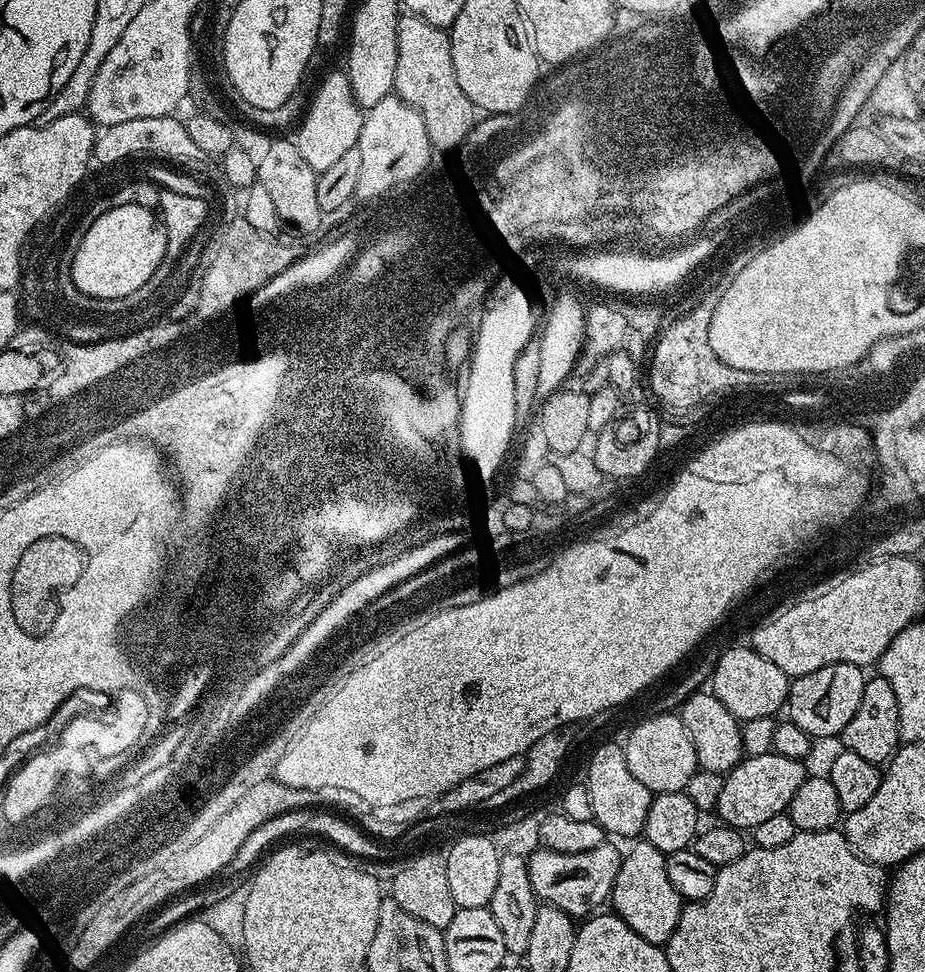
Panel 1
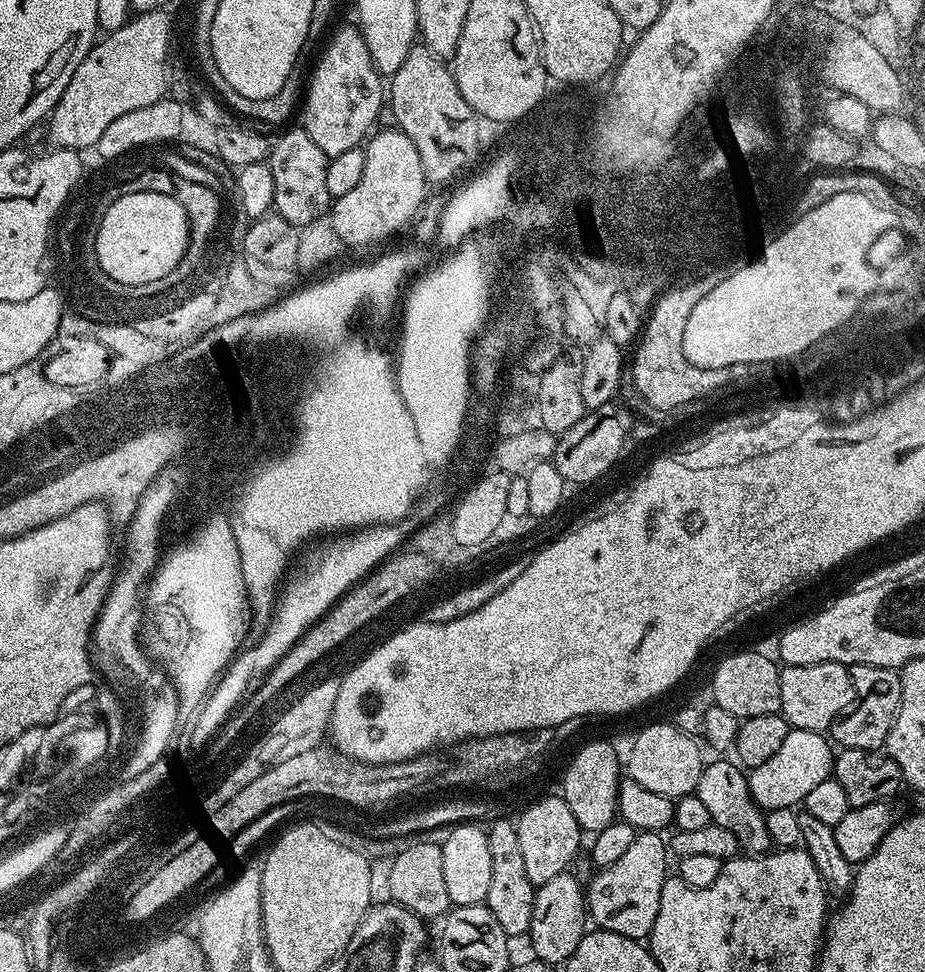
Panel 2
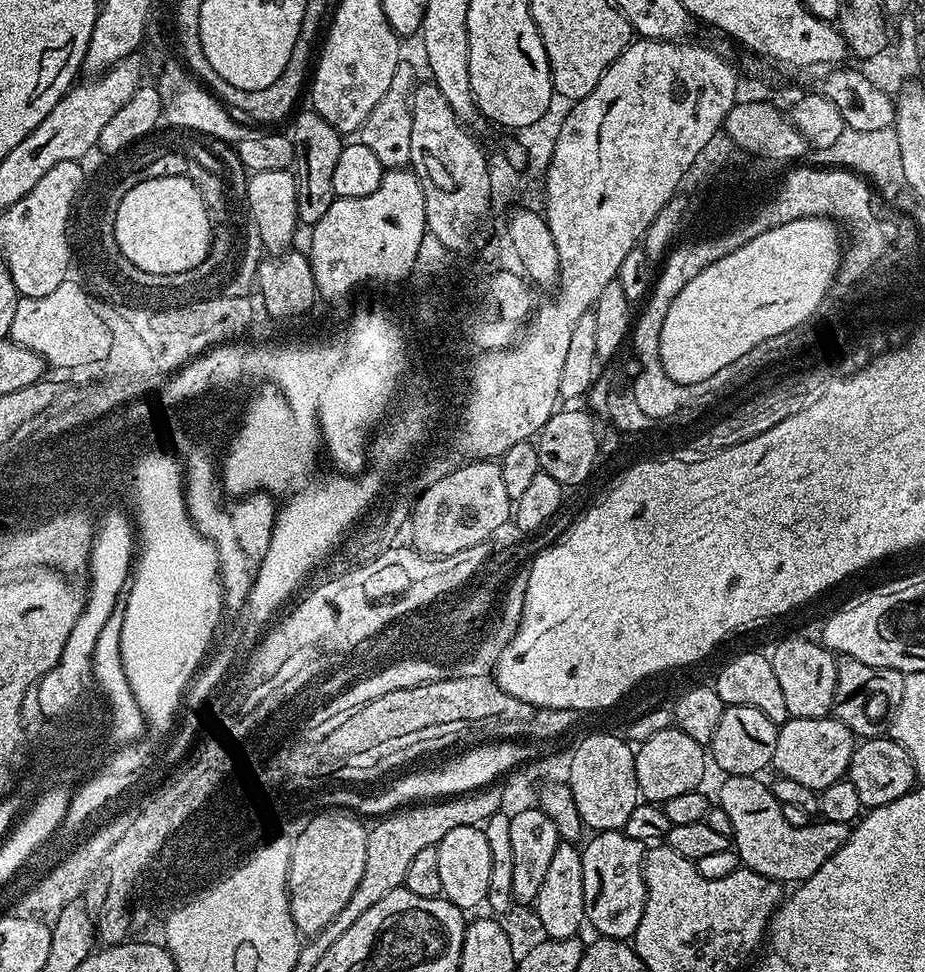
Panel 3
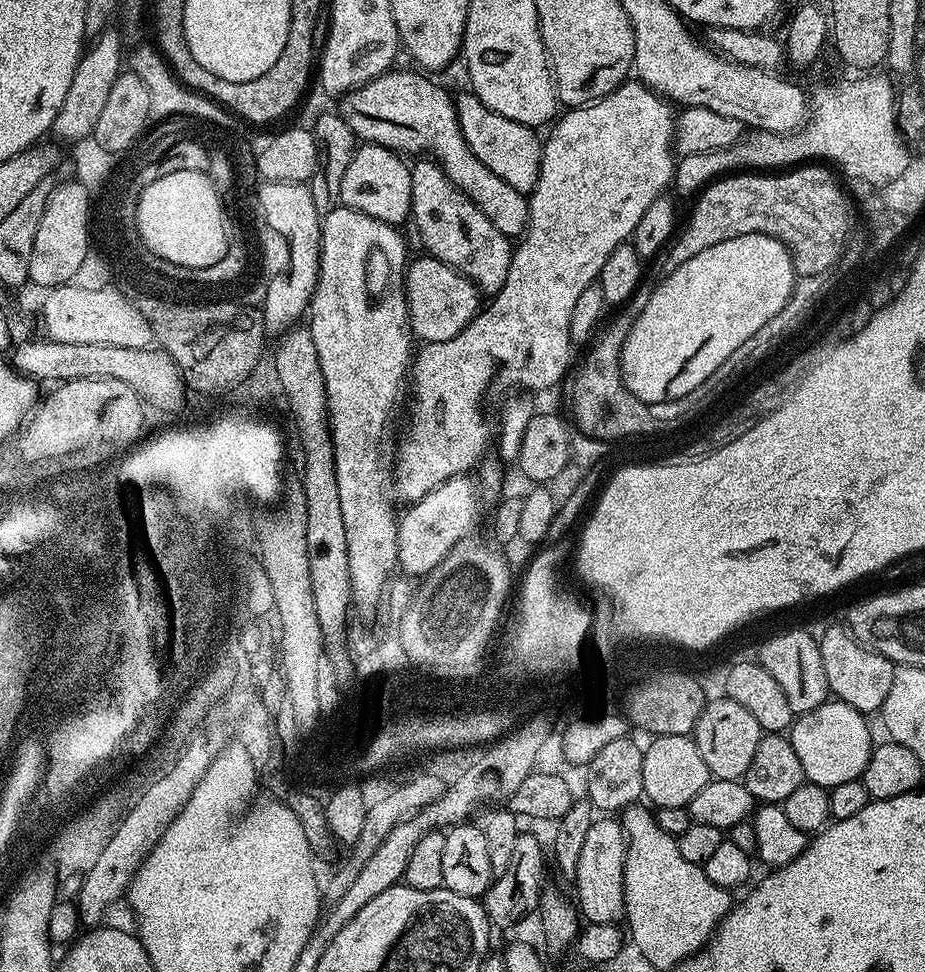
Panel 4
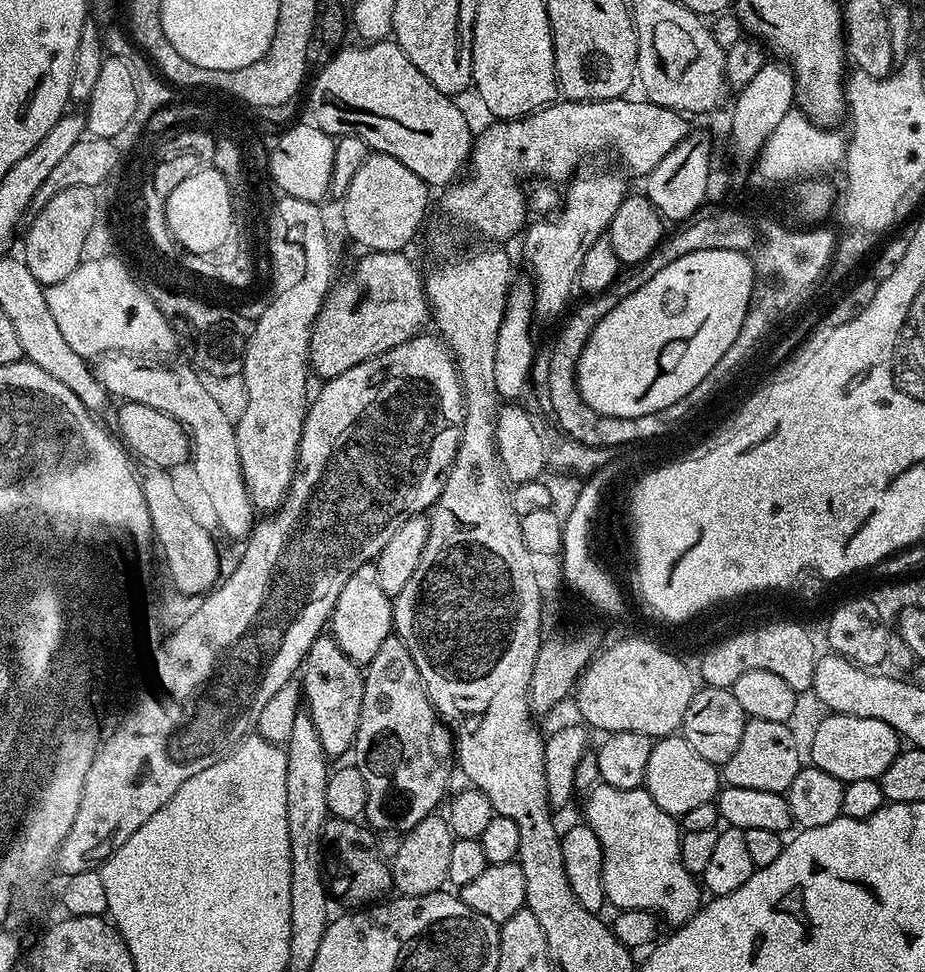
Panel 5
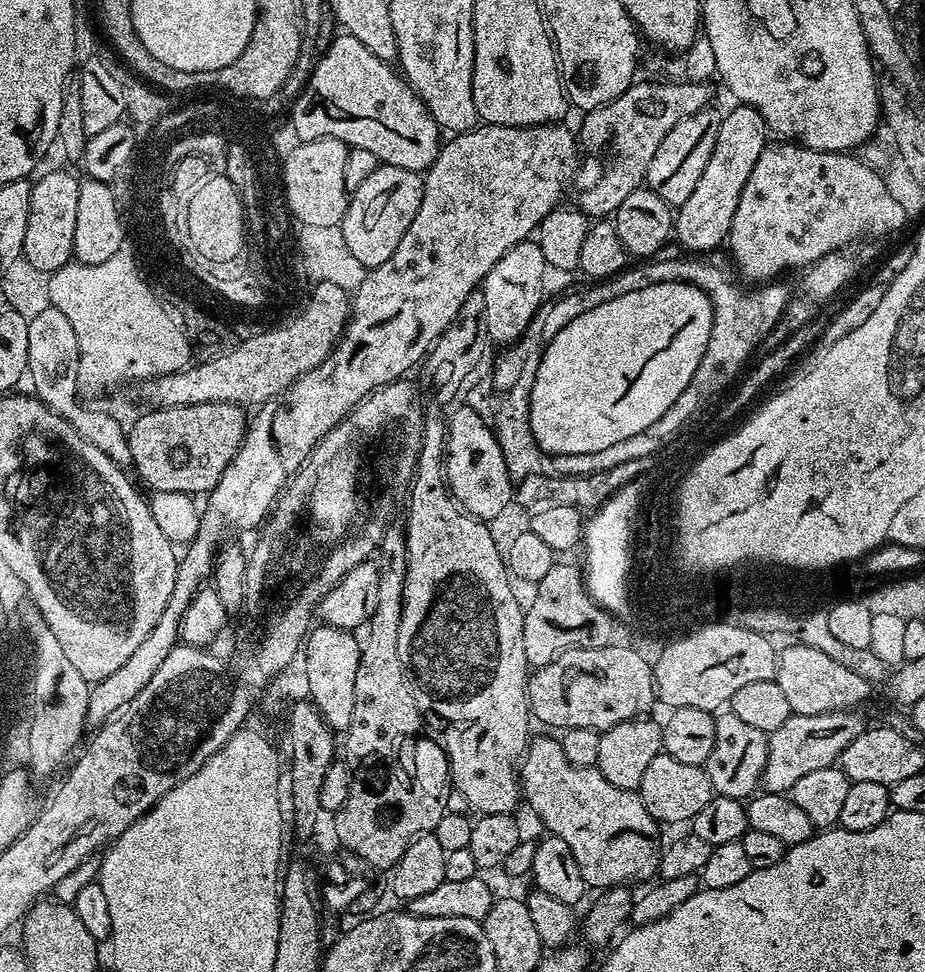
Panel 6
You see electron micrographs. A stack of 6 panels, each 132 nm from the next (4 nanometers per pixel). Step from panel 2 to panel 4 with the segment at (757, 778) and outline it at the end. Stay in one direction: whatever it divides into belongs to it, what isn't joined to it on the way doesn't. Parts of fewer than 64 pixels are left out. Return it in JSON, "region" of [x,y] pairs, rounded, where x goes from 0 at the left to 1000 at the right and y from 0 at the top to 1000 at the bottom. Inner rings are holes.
{"region":[[[896,718],[889,726],[862,736],[854,750],[854,760],[858,776],[863,776],[863,784],[867,784],[870,803],[898,813],[909,805],[931,801],[945,769],[938,741],[935,734],[903,718]]]}

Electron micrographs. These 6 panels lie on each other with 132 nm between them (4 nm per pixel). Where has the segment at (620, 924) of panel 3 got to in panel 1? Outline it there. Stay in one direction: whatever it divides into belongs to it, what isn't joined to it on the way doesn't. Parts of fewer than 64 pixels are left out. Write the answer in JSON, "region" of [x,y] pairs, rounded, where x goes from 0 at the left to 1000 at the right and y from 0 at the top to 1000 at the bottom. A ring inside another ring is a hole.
{"region":[[[695,862],[689,863],[683,873],[674,878],[671,893],[664,903],[659,921],[661,937],[685,957],[698,969],[721,972],[724,961],[729,961],[729,953],[733,953],[733,944],[737,927],[733,916],[720,900],[720,881],[711,874],[711,870],[703,870],[703,866]]]}

